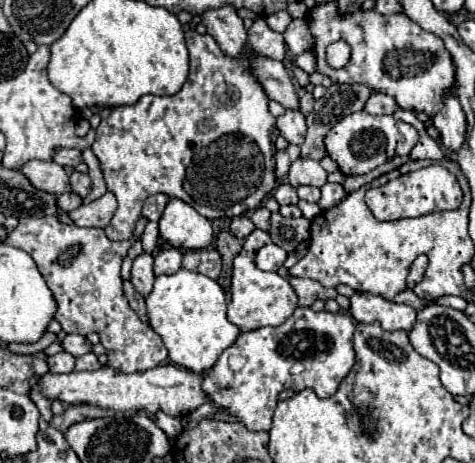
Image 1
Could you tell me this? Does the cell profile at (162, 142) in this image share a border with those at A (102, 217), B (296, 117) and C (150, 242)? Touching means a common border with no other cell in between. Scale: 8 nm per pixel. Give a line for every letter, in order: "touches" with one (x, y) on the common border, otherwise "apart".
A: touches (115, 209)
B: touches (275, 125)
C: touches (158, 230)

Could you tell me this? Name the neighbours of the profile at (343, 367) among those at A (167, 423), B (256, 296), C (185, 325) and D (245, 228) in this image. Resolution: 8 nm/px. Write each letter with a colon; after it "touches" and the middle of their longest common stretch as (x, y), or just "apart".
A: touches (181, 423)
B: touches (271, 325)
C: touches (222, 353)
D: apart

